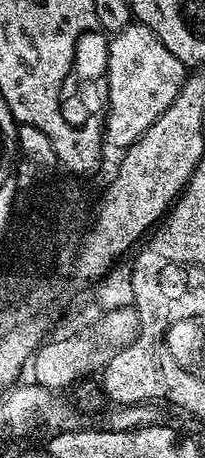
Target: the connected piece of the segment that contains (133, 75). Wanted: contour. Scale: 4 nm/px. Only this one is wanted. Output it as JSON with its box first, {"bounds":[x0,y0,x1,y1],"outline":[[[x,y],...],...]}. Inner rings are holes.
{"bounds":[106,22,186,150],"outline":[[[139,22],[127,24],[108,45],[108,110],[106,140],[123,150],[149,128],[174,102],[186,79],[186,66],[149,28]]]}

